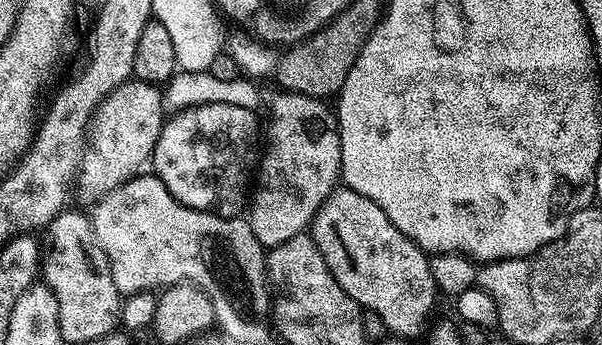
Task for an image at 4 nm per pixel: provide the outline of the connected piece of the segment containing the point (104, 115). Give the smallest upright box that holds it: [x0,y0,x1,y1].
[81,80,165,196]

